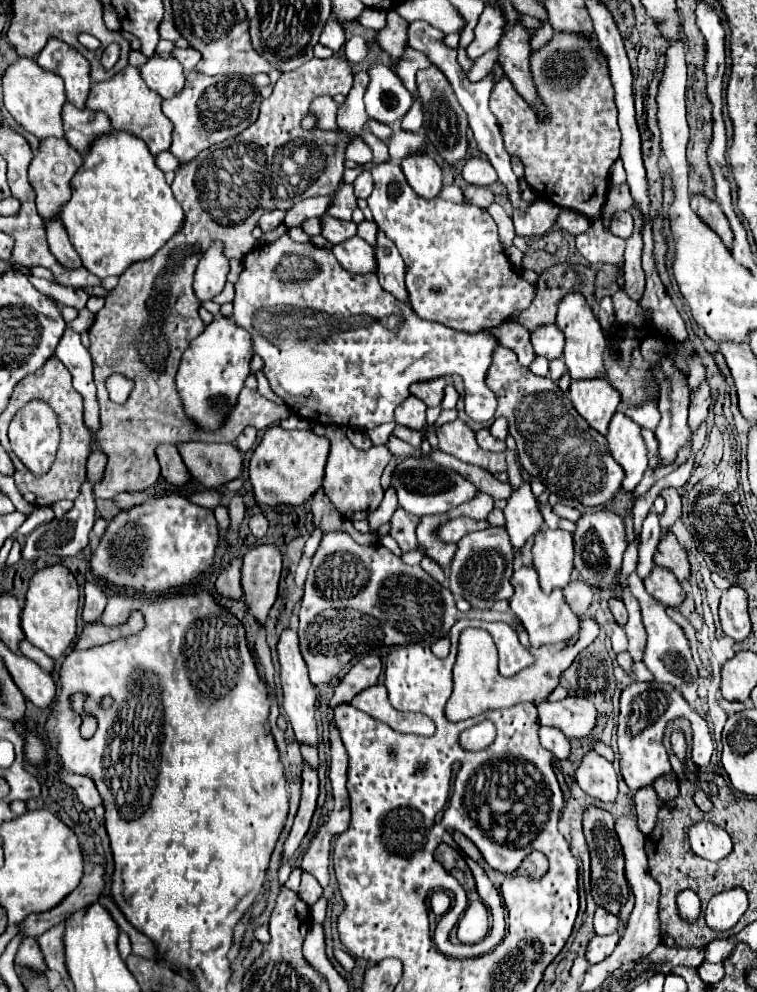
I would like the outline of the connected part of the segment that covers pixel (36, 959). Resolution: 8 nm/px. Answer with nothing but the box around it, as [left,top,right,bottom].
[16,937,46,971]

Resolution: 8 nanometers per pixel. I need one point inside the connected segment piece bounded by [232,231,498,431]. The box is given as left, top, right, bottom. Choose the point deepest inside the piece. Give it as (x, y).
(338, 349)

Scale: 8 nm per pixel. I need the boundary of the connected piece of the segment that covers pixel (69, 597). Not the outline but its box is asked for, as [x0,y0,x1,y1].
[22,565,78,659]

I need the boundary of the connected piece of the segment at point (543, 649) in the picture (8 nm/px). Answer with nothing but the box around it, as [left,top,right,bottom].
[446,619,598,723]

